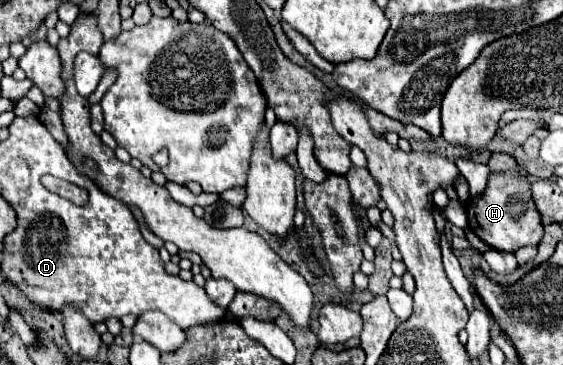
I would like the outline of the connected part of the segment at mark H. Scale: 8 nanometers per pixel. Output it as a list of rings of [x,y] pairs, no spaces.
[[[519,169],[491,175],[485,193],[467,205],[467,217],[469,229],[497,251],[517,251],[527,245],[537,247],[543,237],[541,215],[531,201],[529,183],[525,181],[525,175],[519,173]]]

